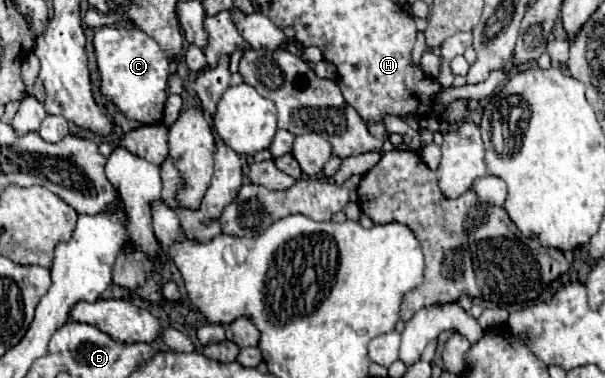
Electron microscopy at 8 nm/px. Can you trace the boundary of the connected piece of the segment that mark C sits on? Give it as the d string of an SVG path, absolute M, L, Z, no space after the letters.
M121 25L99 27L93 37L93 45L101 75L101 93L111 99L129 119L147 125L159 123L163 119L169 79L169 61L159 45L143 31Z

